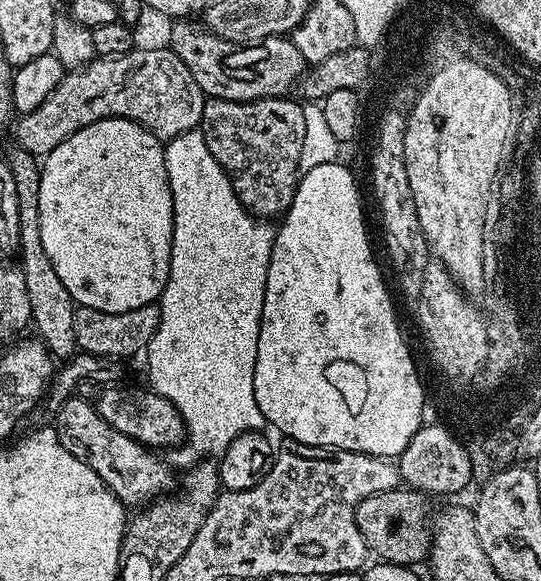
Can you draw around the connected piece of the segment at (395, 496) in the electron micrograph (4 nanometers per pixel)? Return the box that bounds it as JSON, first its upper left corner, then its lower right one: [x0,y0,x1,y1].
[354,489,431,565]

